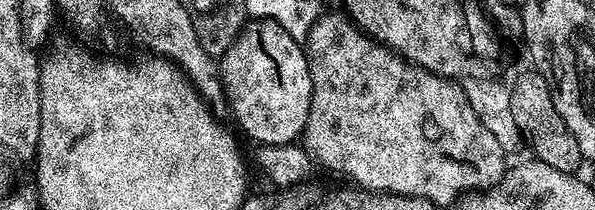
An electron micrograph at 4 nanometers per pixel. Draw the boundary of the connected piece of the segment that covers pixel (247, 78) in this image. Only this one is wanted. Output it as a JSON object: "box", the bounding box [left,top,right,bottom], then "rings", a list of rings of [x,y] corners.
{"box":[217,18,311,146],"rings":[[[269,18],[248,21],[223,57],[218,59],[217,65],[225,99],[231,105],[240,128],[252,138],[252,143],[286,146],[302,135],[311,107],[311,64],[301,42],[294,39],[281,24]]]}

